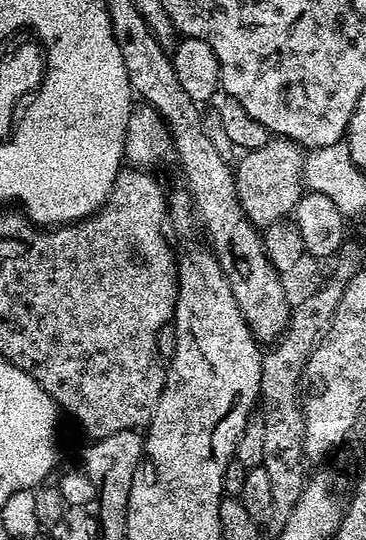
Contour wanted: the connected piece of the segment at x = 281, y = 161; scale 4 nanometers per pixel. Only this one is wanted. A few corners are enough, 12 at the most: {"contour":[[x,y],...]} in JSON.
{"contour":[[268,137],[234,167],[237,196],[268,224],[305,192],[304,147]]}

